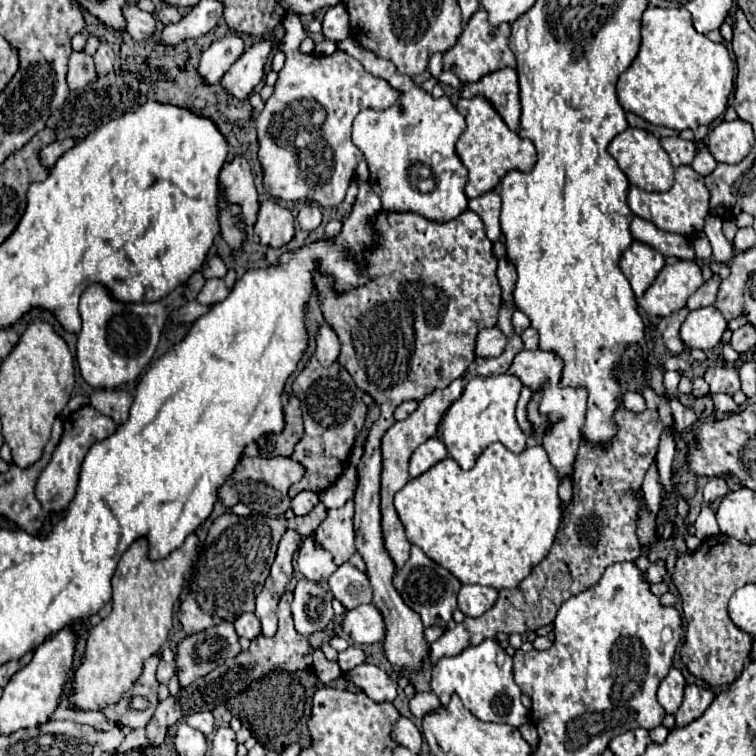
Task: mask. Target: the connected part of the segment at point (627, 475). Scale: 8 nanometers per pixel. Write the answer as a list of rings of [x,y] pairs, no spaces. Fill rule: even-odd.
[[[623,407],[615,411],[613,421],[617,423],[617,435],[609,441],[609,447],[589,443],[589,439],[583,439],[579,445],[573,469],[573,499],[563,511],[563,521],[549,555],[521,581],[519,587],[501,589],[497,603],[485,615],[477,619],[465,617],[455,629],[445,631],[431,643],[431,663],[441,657],[459,655],[465,647],[495,637],[499,631],[521,635],[525,631],[537,631],[541,625],[551,625],[559,607],[569,597],[593,587],[609,565],[635,561],[641,555],[637,537],[641,509],[639,493],[643,477],[655,461],[663,423],[653,409],[633,413]]]

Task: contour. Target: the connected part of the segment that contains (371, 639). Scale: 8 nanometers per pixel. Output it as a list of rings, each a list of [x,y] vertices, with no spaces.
[[[373,603],[359,605],[343,617],[343,629],[359,645],[381,643],[385,639],[385,619]]]

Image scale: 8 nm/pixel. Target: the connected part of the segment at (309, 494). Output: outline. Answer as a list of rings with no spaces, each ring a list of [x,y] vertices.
[[[301,491],[293,501],[291,501],[291,509],[297,517],[303,517],[303,515],[309,515],[309,511],[313,511],[313,507],[319,503],[317,499],[317,493],[313,491]]]

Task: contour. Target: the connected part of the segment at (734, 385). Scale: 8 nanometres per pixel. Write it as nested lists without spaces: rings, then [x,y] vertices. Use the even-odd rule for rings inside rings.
[[[719,365],[719,367],[709,367],[705,373],[705,381],[711,387],[711,393],[727,393],[733,395],[741,385],[739,385],[739,375],[737,369],[731,365]]]

